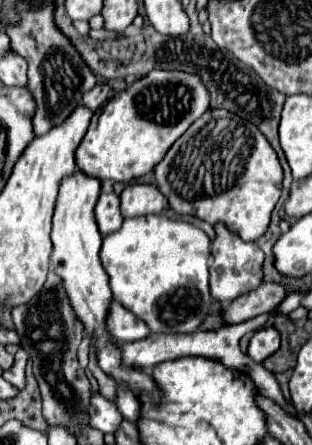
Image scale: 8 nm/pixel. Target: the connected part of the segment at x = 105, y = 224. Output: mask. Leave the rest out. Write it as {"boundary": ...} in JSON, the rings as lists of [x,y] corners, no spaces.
{"boundary":[[[101,194],[95,206],[95,218],[103,236],[115,232],[123,224],[123,216],[119,210],[119,196],[115,194]]]}

